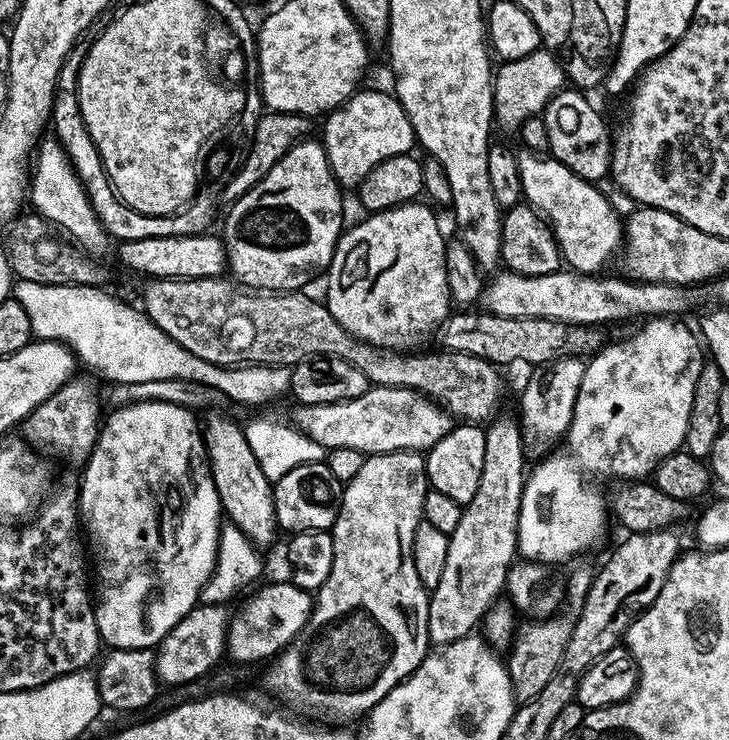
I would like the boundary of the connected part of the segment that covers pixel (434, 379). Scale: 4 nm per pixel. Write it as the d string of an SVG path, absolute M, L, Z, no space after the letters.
M215 276L199 280L152 278L145 284L148 285L144 288L144 315L174 338L178 346L211 364L295 366L314 356L333 356L362 370L369 385L413 388L461 421L487 422L497 415L499 408L496 407L500 404L497 365L461 352L379 348L364 340L355 340L345 328L338 326L327 303L320 301L319 304L314 297L307 296L307 291L274 292Z

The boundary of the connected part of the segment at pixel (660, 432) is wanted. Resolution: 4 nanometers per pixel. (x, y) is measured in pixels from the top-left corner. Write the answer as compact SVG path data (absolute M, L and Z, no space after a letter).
M676 318L645 319L640 332L617 344L605 343L585 363L582 386L578 386L578 400L574 402L572 421L566 433L568 448L580 456L582 467L604 476L616 476L612 478L635 480L647 477L647 472L648 475L655 473L657 464L671 452L684 448L694 386L706 363L706 352L697 333L680 323L684 322Z

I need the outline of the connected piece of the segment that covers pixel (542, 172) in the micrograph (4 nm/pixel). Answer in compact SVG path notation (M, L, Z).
M521 151L516 157L518 175L522 178L523 199L528 207L535 208L548 222L556 236L556 244L560 247L563 263L573 272L581 274L600 274L605 271L608 259L619 253L624 239L622 216L612 209L612 204L599 192L597 185L590 180L582 179L574 170L567 168L562 162L552 159L551 155L538 152Z

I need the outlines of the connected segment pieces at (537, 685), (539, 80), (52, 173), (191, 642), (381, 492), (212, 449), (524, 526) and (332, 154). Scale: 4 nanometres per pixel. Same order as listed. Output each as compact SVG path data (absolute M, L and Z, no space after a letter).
M575 564L571 565L573 568L569 570L568 576L566 575L566 607L554 616L547 616L545 620L525 619L525 624L515 629L511 645L506 652L506 665L510 686L513 687L513 698L517 702L533 700L545 688L546 682L554 678L554 670L558 670L558 662L562 662L562 650L566 650L566 642L570 642L576 617L580 615L584 596L590 590L594 575L594 568L590 565Z
M537 50L526 54L526 58L518 58L517 60L503 61L495 69L494 79L492 82L492 111L494 120L497 125L500 124L504 128L519 129L522 122L526 122L532 116L541 115L544 107L550 102L550 98L554 98L556 92L561 91L566 84L566 73L563 64L553 53L547 50Z
M44 138L39 141L34 152L34 163L30 168L30 204L34 207L35 215L42 216L52 224L56 225L65 236L79 244L85 252L96 254L99 248L104 248L110 243L107 230L102 222L94 214L94 206L90 206L90 198L66 154L66 150L56 141L55 138Z
M200 604L191 608L177 624L164 635L155 649L156 679L161 685L173 686L201 678L221 663L228 643L230 612L218 604Z
M377 452L365 459L362 470L354 474L354 478L348 484L343 485L340 497L340 513L336 515L336 523L332 525L332 541L334 542L334 566L330 566L330 578L322 582L322 586L314 594L312 613L302 626L302 630L280 651L267 665L264 672L264 684L272 692L277 692L286 703L297 713L308 718L315 718L320 722L348 722L355 716L363 717L372 711L380 699L385 696L396 684L407 680L408 675L423 662L430 651L428 638L427 618L429 589L422 586L418 578L418 570L414 570L414 558L412 557L412 543L414 542L414 530L424 515L424 499L430 490L428 472L424 469L425 457L418 452Z
M212 410L202 420L202 445L208 451L208 468L210 479L218 490L218 498L223 515L248 538L253 540L257 548L267 549L267 544L276 540L278 525L274 498L272 497L273 481L262 474L262 466L258 466L258 458L254 458L254 450L250 450L250 442L246 442L243 427L235 424L220 410Z
M552 456L527 473L518 514L516 547L525 561L556 566L559 560L571 561L576 558L571 556L594 547L603 538L608 520L610 512L605 497L603 500L588 489L575 462L568 456Z
M357 90L345 104L327 113L324 122L322 143L330 170L341 186L359 186L362 178L366 178L366 174L370 174L378 162L386 162L386 158L394 158L403 152L411 153L416 144L410 118L391 91Z

